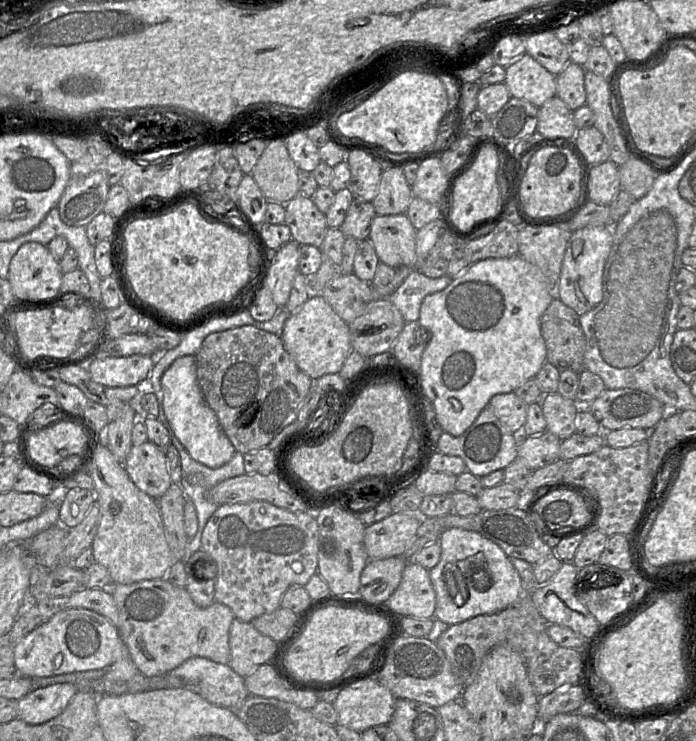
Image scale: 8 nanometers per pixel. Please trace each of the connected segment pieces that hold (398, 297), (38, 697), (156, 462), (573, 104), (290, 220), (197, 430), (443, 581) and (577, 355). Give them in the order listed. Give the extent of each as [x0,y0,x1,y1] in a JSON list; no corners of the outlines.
[[388,268,452,322],[17,682,78,725],[124,440,172,499],[556,62,586,111],[284,194,328,249],[161,355,236,468],[429,529,523,625],[541,297,586,374]]

